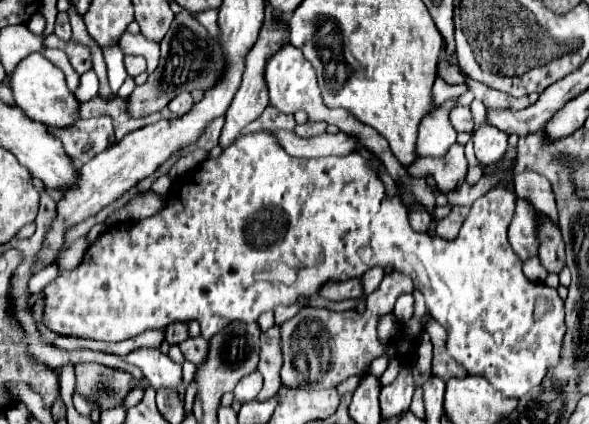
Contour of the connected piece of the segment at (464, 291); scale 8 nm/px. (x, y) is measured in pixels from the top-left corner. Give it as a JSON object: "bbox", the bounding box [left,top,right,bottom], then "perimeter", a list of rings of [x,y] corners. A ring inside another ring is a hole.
{"bbox":[42,131,566,399],"perimeter":[[[266,131],[242,135],[220,157],[204,159],[200,165],[196,165],[192,171],[188,171],[188,175],[184,175],[184,179],[182,179],[182,175],[180,175],[180,179],[174,179],[170,195],[166,197],[166,207],[164,209],[160,209],[152,217],[146,217],[146,219],[140,219],[140,221],[134,221],[134,223],[110,225],[98,237],[98,241],[94,241],[86,249],[84,259],[80,261],[80,265],[76,269],[62,271],[52,283],[48,283],[44,287],[44,291],[42,291],[44,293],[44,321],[42,323],[50,331],[54,331],[58,335],[66,335],[66,337],[86,337],[86,339],[96,339],[96,341],[124,341],[124,339],[136,337],[136,335],[140,335],[144,331],[150,331],[150,329],[164,329],[170,323],[176,323],[176,321],[180,321],[180,323],[198,321],[200,329],[202,329],[202,337],[206,341],[210,341],[212,335],[218,335],[228,323],[234,323],[234,321],[252,323],[252,321],[258,319],[260,313],[274,311],[278,305],[294,305],[300,297],[306,297],[306,299],[316,297],[320,293],[320,289],[324,287],[324,283],[362,277],[368,269],[372,269],[376,265],[390,265],[396,271],[408,273],[412,277],[412,281],[414,281],[414,287],[424,293],[428,313],[448,333],[446,349],[452,355],[452,359],[456,359],[462,367],[466,367],[468,373],[486,377],[506,397],[520,399],[532,387],[540,385],[540,381],[544,379],[546,371],[560,361],[562,337],[564,337],[566,325],[564,325],[564,303],[558,297],[556,289],[550,289],[550,287],[546,287],[542,283],[528,281],[524,277],[524,273],[522,273],[520,257],[512,251],[512,247],[508,243],[506,229],[508,229],[510,219],[514,215],[514,203],[516,203],[514,185],[504,187],[500,183],[500,185],[492,187],[486,195],[482,195],[480,199],[474,201],[468,217],[464,219],[460,235],[454,241],[446,241],[446,239],[440,239],[440,237],[430,237],[426,233],[412,231],[412,227],[408,223],[408,209],[402,205],[402,201],[398,197],[388,197],[386,195],[384,183],[368,167],[368,161],[360,153],[352,153],[352,155],[344,155],[344,157],[296,159],[296,157],[290,157],[276,143],[276,139],[272,135],[268,135]],[[364,249],[368,249],[368,253],[370,253],[368,257],[362,255]]]}

